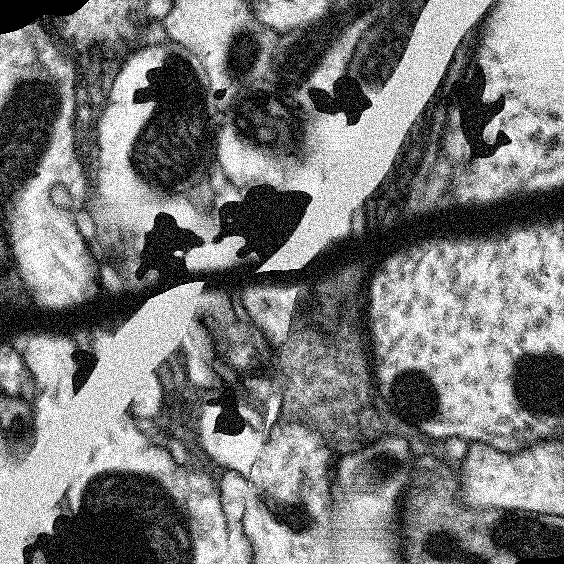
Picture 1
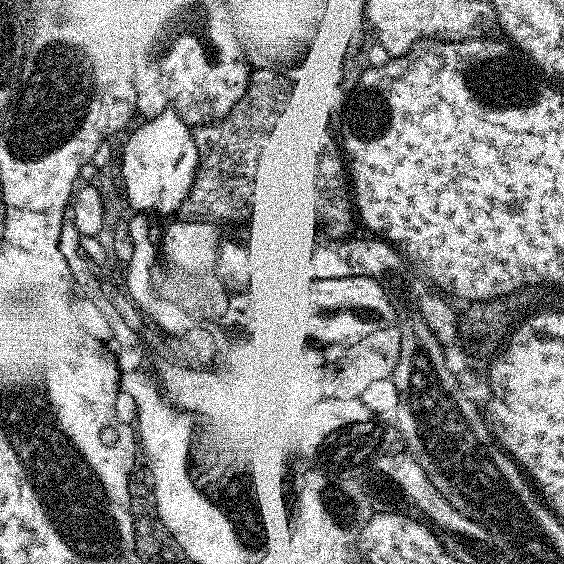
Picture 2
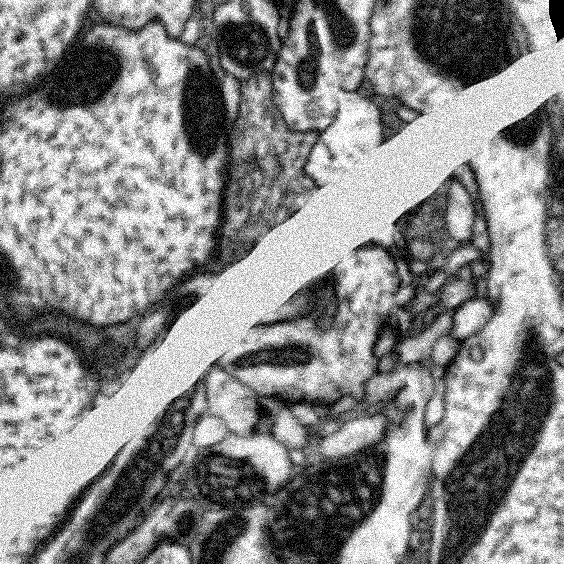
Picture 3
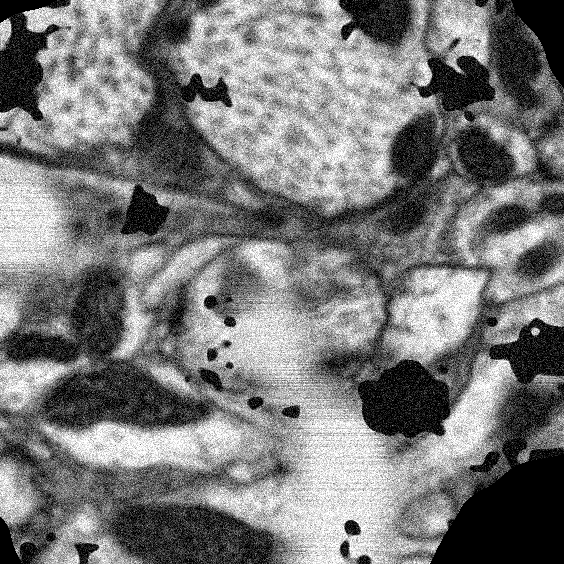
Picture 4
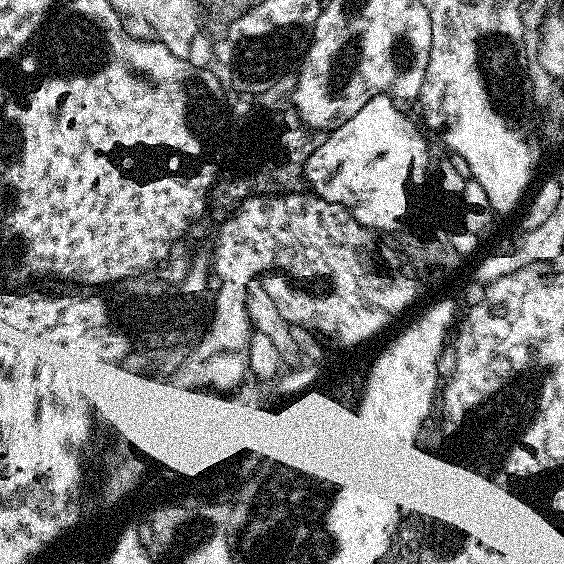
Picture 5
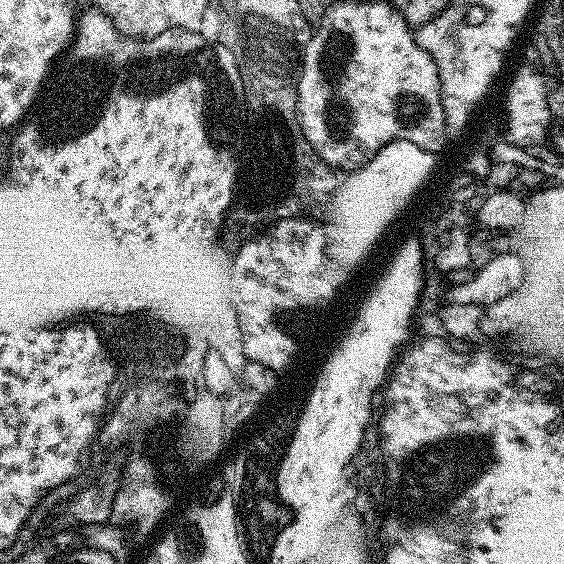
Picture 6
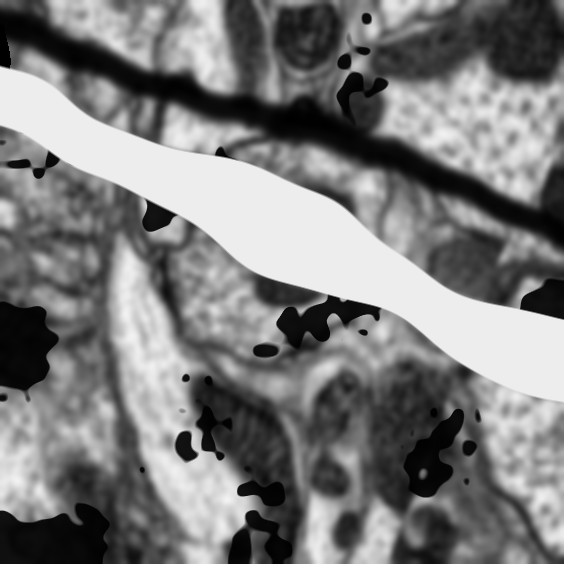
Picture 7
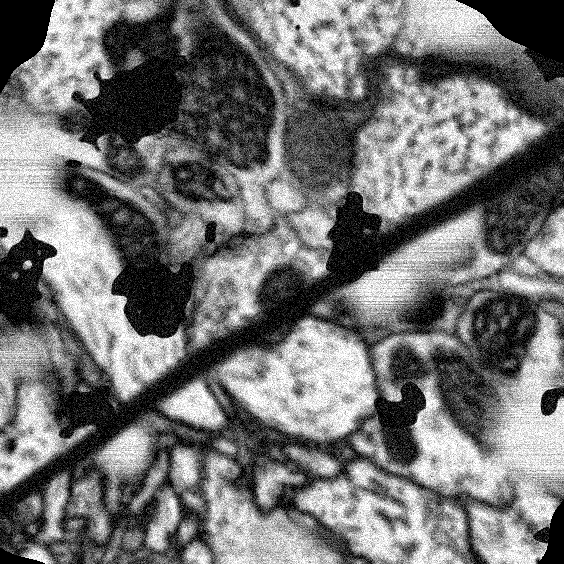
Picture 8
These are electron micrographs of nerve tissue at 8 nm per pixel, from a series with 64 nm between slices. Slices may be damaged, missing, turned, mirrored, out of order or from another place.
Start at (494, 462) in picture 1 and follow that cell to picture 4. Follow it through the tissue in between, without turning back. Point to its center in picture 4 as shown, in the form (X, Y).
(457, 32)

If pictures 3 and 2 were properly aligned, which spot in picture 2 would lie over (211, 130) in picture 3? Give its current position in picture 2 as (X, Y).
(360, 130)

